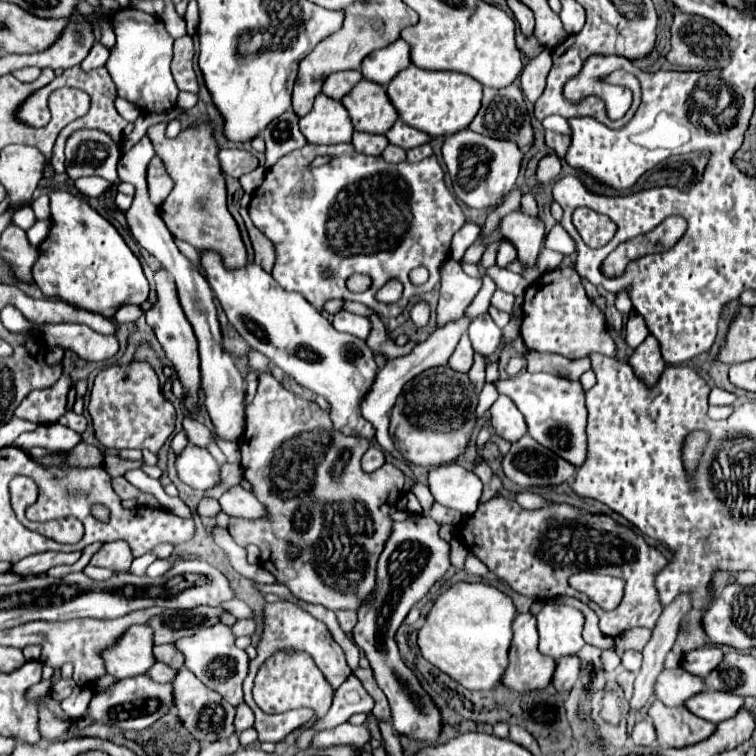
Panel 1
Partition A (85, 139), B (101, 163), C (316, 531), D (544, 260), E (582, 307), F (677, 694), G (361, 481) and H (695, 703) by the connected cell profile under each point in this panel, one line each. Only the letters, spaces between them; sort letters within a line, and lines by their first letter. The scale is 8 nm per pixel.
A B
C G
D
E
F
H

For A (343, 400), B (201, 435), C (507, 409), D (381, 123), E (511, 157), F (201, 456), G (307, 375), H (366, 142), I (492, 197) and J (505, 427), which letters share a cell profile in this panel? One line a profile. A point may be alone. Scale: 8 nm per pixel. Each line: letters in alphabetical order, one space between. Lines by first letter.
A G
B
C J
D
E I
F
H

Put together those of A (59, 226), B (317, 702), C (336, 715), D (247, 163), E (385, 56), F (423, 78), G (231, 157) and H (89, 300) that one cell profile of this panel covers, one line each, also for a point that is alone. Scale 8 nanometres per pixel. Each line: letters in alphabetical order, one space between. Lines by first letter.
A H
B
C
D G
E
F

